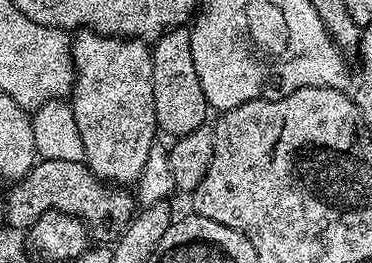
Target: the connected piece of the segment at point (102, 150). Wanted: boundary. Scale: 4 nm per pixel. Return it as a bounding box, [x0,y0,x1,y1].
[70,30,158,186]

